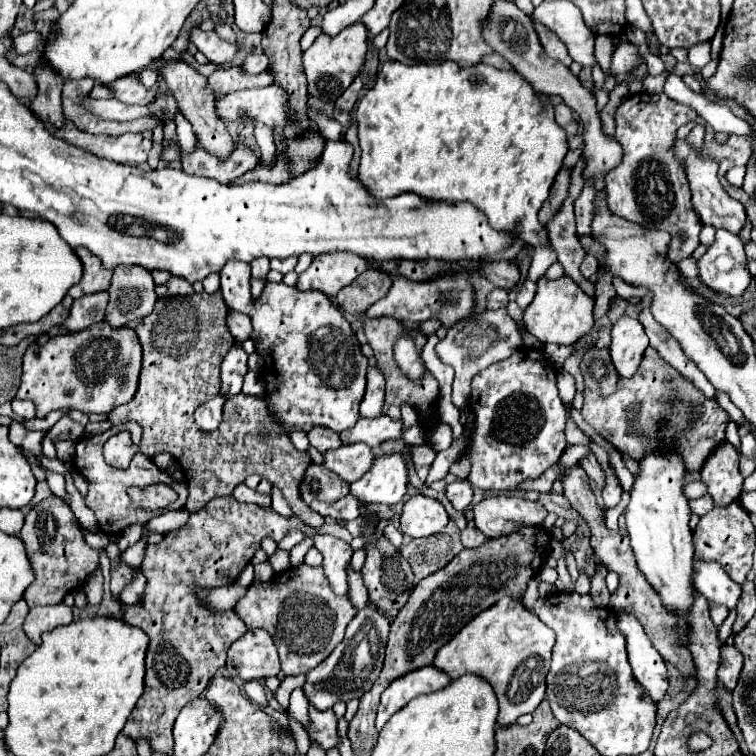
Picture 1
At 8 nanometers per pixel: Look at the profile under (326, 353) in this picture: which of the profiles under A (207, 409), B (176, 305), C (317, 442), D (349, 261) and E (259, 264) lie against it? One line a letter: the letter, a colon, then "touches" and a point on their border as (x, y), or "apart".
A: apart
B: touches (270, 416)
C: touches (323, 427)
D: touches (312, 290)
E: touches (250, 269)

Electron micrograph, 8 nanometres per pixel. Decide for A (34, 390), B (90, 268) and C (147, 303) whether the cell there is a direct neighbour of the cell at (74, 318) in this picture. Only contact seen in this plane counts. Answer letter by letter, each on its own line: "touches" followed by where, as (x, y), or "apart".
A: touches (85, 329)
B: touches (90, 293)
C: touches (106, 305)

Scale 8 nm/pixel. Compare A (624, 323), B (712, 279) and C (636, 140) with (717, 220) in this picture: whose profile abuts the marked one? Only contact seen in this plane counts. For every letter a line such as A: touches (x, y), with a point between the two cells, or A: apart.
A: apart
B: touches (728, 231)
C: touches (688, 182)

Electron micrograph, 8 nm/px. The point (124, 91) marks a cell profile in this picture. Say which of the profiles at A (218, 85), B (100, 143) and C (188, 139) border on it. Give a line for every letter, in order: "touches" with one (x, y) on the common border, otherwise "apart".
A: apart
B: apart
C: apart

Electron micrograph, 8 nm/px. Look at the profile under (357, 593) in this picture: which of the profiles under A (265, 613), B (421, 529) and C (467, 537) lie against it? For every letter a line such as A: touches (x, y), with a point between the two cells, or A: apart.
A: touches (352, 603)
B: apart
C: apart

